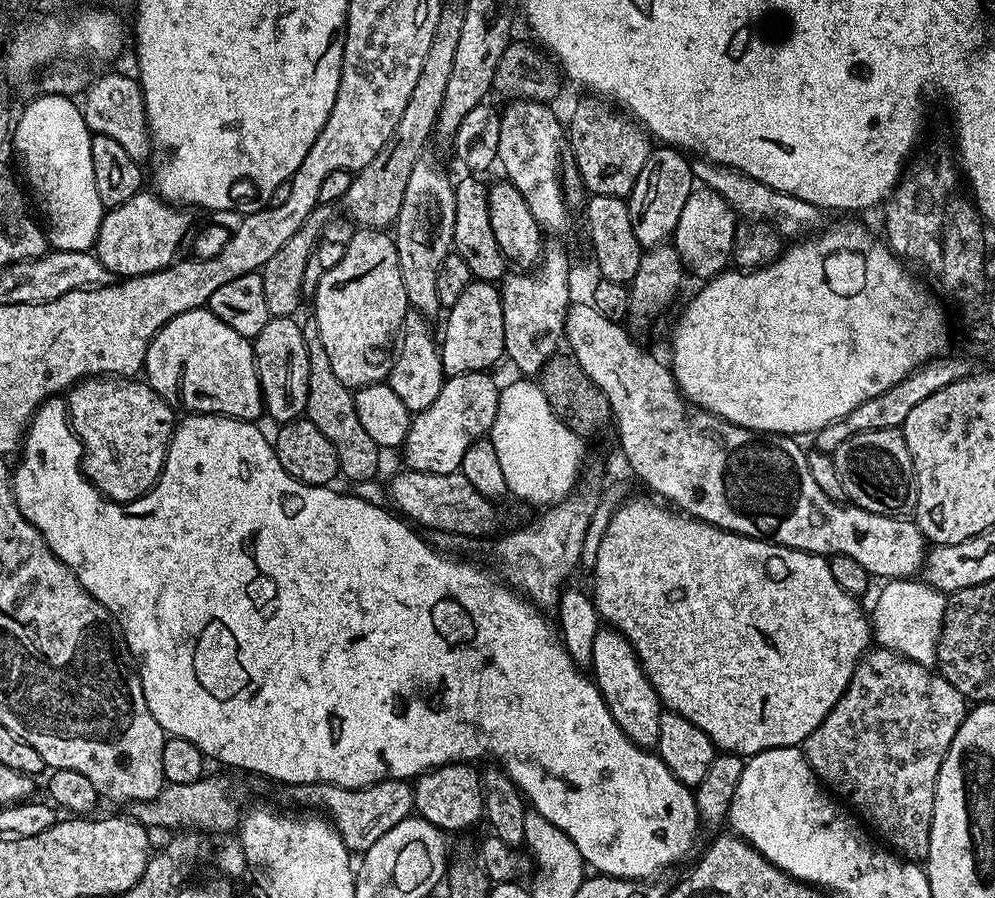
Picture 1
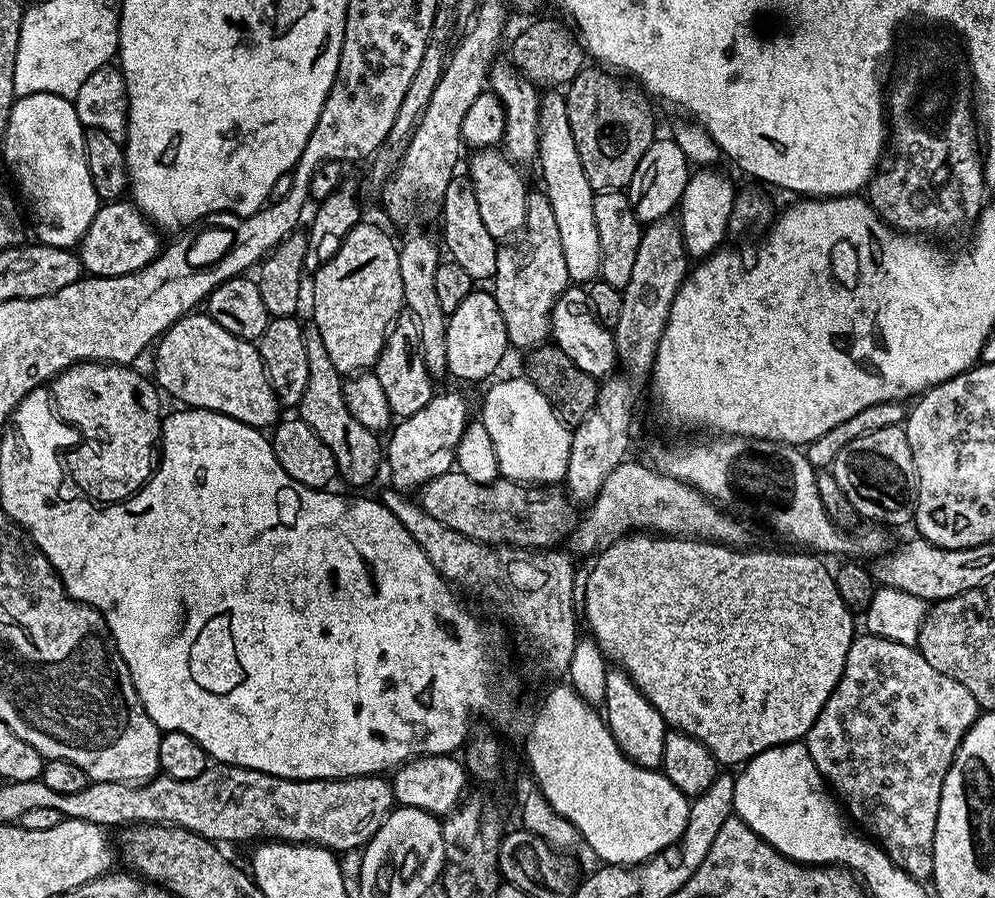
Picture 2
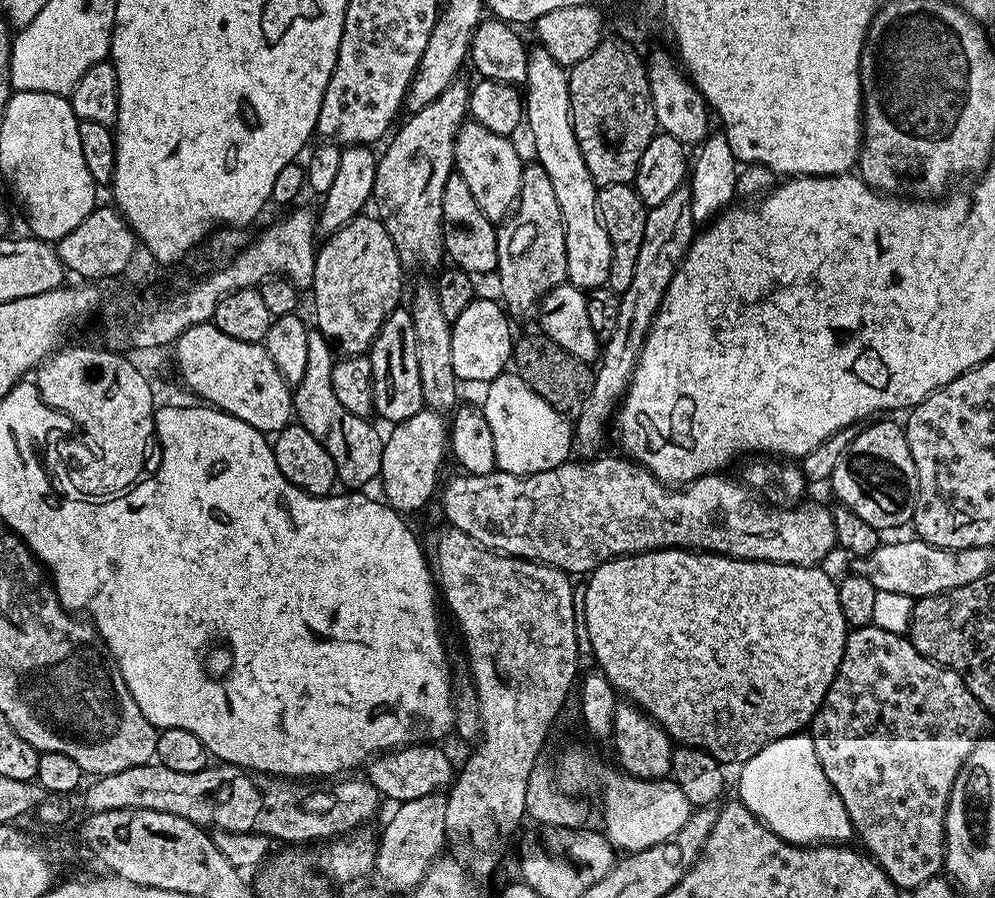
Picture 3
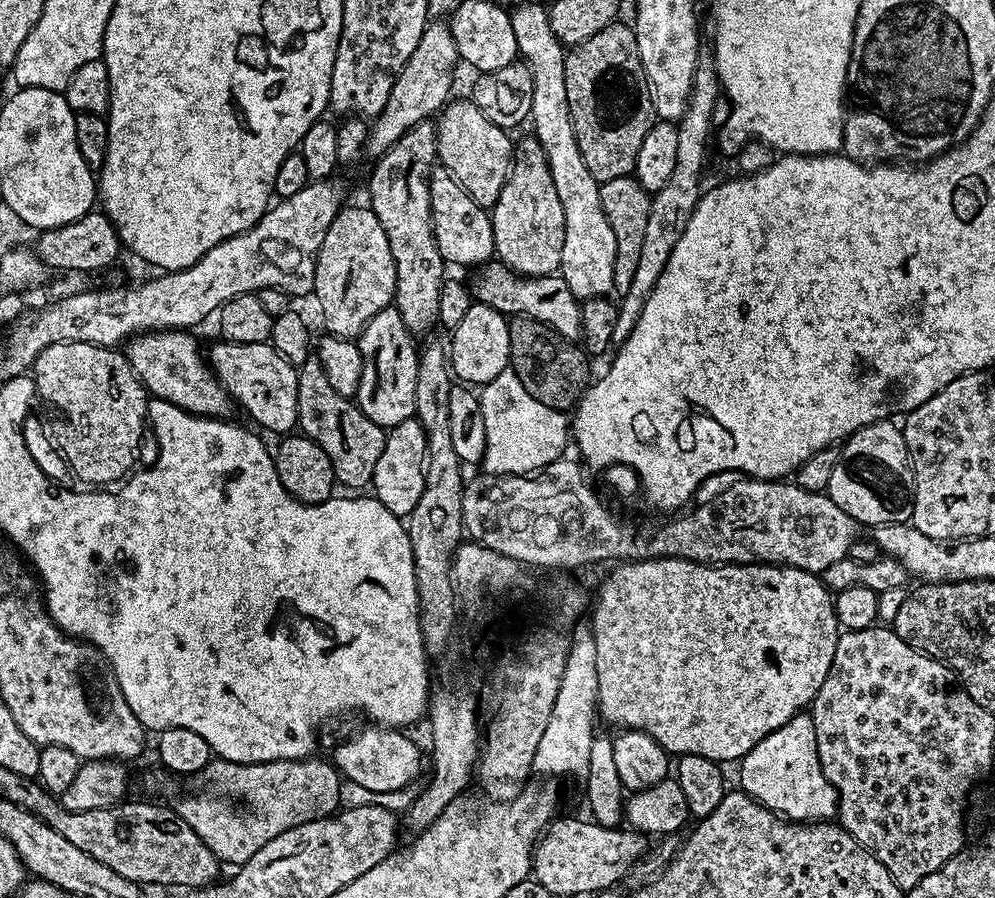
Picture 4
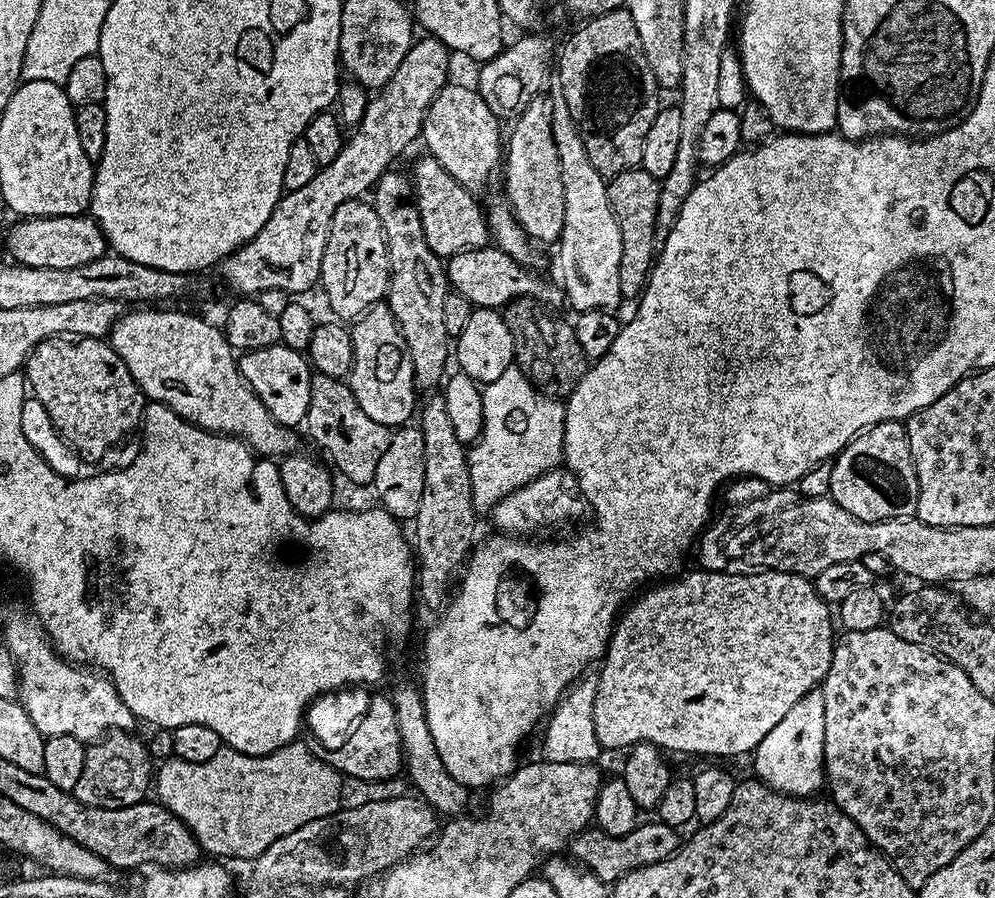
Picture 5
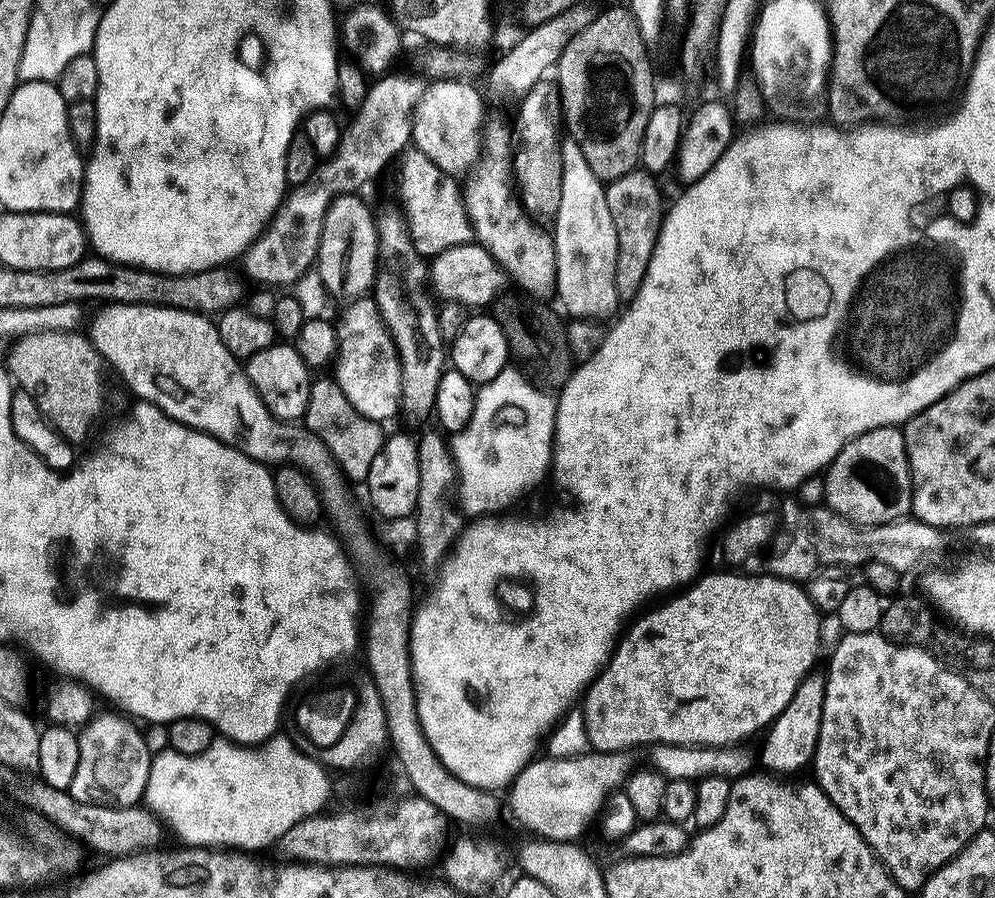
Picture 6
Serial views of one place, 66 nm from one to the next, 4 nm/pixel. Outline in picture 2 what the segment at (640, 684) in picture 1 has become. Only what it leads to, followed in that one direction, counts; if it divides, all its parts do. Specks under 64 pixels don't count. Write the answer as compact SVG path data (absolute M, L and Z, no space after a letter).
M608 670L606 674L602 715L614 742L618 742L618 750L622 750L627 760L643 768L660 768L662 746L666 746L670 729L664 723L662 714L658 714L658 710L642 694L642 690L638 690L638 686L634 686L632 679L622 671Z

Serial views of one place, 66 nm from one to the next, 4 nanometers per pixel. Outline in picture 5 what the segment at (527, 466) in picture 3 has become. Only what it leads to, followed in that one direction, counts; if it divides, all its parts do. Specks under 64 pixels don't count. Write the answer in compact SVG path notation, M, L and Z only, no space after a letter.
M507 368L494 382L483 389L483 424L474 443L467 449L468 474L472 480L473 509L491 510L502 498L506 498L515 488L530 483L543 472L551 472L561 463L564 454L564 404L559 399L543 396L536 391L519 368Z

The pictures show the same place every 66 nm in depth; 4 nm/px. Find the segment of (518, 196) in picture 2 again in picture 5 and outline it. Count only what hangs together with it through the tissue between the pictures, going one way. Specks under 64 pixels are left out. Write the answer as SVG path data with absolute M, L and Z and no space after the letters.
M450 82L440 89L439 94L432 100L428 107L427 114L424 116L423 126L421 128L421 141L425 142L427 153L435 158L444 170L464 188L477 190L483 186L489 178L492 170L499 167L502 158L502 136L498 132L499 121L494 119L492 112L480 98L479 93L472 89Z

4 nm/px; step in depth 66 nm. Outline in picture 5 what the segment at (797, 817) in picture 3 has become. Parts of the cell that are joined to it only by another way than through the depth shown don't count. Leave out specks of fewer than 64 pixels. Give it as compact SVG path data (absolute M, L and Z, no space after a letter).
M813 690L806 693L793 706L790 714L762 738L759 748L755 749L755 779L769 784L776 792L787 792L790 796L811 797L826 784L824 775L824 693Z

